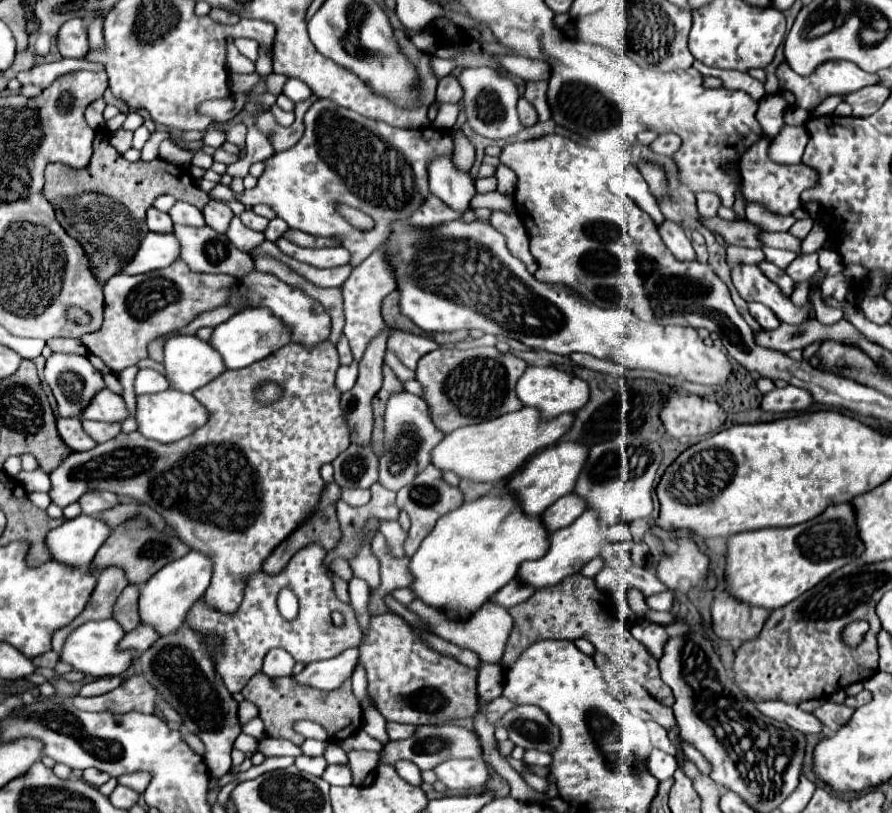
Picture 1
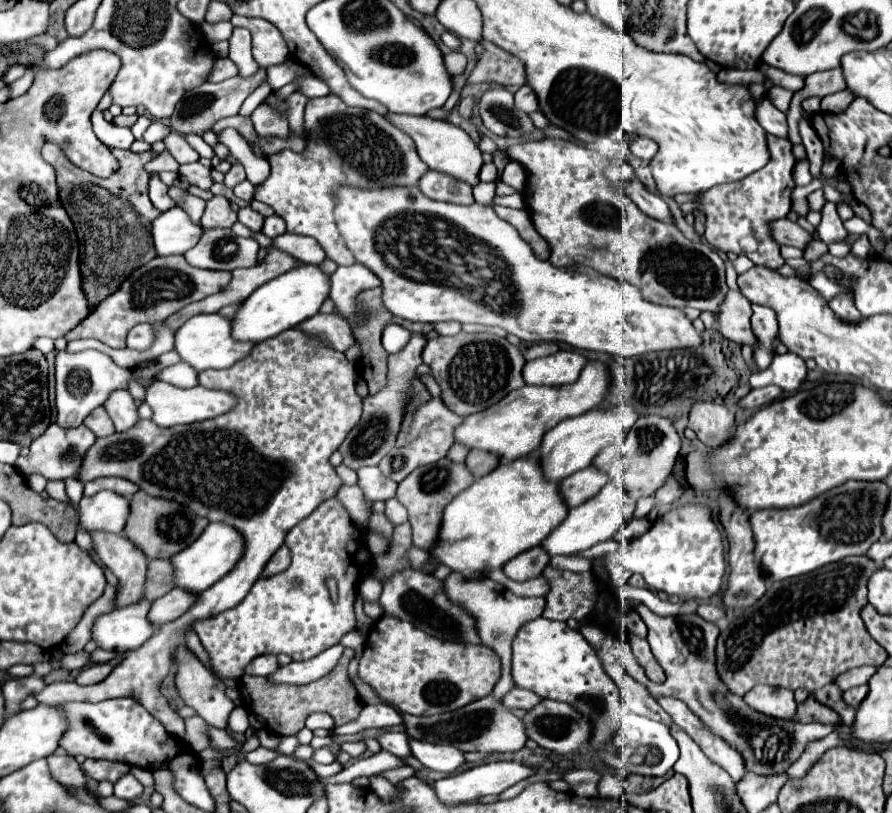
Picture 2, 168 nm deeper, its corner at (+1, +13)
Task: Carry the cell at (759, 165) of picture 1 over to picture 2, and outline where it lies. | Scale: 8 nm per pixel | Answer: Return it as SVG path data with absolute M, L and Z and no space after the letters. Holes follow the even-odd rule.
M768 136L768 148L772 160L760 172L746 176L740 182L714 186L702 194L698 194L698 210L706 216L706 240L712 248L736 256L748 256L756 266L780 268L784 264L780 256L780 244L772 238L770 222L786 218L790 212L792 200L790 194L794 190L792 168L796 158L792 154L792 142L776 136Z

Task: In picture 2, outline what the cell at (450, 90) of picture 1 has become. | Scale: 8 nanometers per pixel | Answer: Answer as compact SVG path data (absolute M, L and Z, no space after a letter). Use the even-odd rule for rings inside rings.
M454 50L454 52L450 52L448 56L444 56L444 64L446 64L446 70L448 70L448 74L452 74L452 76L456 76L456 74L462 74L464 72L464 68L466 68L466 56L462 54L462 52L458 52L458 50Z

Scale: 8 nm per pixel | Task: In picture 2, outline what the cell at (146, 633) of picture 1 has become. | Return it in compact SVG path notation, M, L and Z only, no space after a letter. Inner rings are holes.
M174 588L168 594L164 594L162 598L154 600L148 616L156 626L162 626L162 624L172 622L178 616L182 616L188 608L192 608L196 604L196 600L198 600L196 592L190 592L184 588Z

